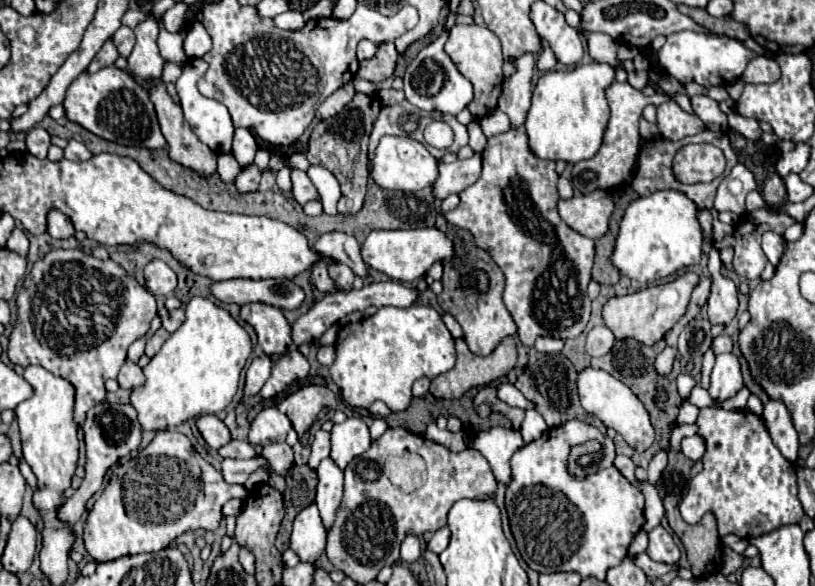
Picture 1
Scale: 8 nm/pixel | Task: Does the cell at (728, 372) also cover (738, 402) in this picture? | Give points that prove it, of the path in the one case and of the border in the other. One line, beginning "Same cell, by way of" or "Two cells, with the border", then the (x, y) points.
Two cells, with the border (715, 401), (733, 398), (745, 387)

